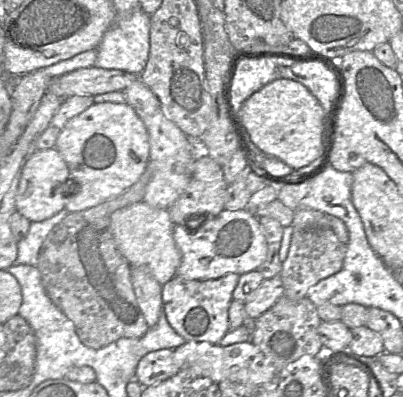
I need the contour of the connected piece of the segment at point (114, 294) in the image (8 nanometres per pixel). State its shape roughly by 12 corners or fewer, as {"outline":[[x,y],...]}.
{"outline":[[126,191],[69,213],[37,268],[83,345],[139,338],[148,325],[111,214]]}

